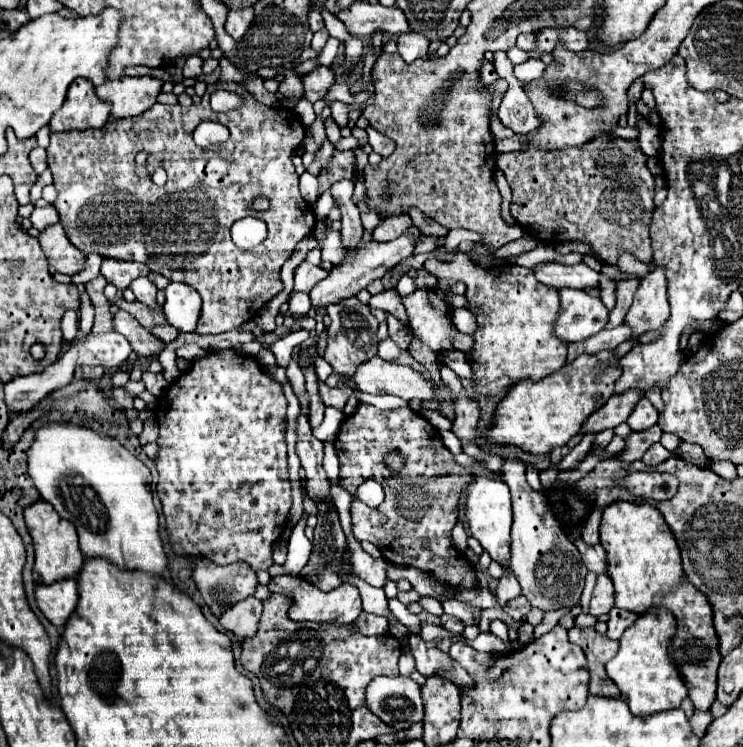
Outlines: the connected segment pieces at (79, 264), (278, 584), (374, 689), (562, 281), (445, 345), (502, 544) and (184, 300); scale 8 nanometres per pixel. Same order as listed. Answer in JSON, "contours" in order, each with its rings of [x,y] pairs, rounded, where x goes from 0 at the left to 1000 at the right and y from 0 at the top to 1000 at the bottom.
{"contours":[[[[81,297],[67,300],[65,305],[59,305],[54,311],[51,321],[54,321],[54,329],[57,329],[67,356],[73,356],[75,364],[97,369],[97,367],[102,367],[105,361],[113,359],[116,343],[94,327],[94,321],[89,319],[86,305],[83,305]]],[[[369,771],[361,782],[361,790],[363,793],[371,793],[371,795],[382,795],[382,798],[390,798],[393,803],[393,811],[388,817],[388,825],[390,830],[396,833],[409,833],[409,830],[417,830],[417,833],[444,833],[444,835],[471,835],[482,827],[482,822],[487,819],[487,811],[485,811],[485,795],[479,790],[479,784],[474,782],[460,782],[455,784],[452,790],[447,793],[433,793],[428,790],[425,784],[415,782],[412,776],[404,776],[404,774],[396,774],[396,771]]],[[[549,905],[503,908],[493,921],[493,945],[530,977],[552,975],[571,961],[565,918]]],[[[732,351],[719,356],[719,369],[724,378],[743,383],[748,388],[754,386],[799,386],[805,383],[808,367],[799,364],[797,359],[791,359],[786,351],[773,353],[773,356],[762,356],[754,351]]],[[[557,388],[541,399],[552,426],[552,442],[565,450],[584,471],[606,469],[606,452],[614,447],[608,436],[608,412],[584,388]]],[[[638,637],[633,648],[624,653],[627,659],[627,693],[635,718],[649,728],[649,734],[659,742],[665,752],[673,758],[686,755],[686,704],[689,704],[689,677],[686,677],[686,656],[676,643],[665,643],[657,637]]],[[[229,378],[221,391],[223,391],[221,423],[226,434],[240,439],[242,444],[264,444],[266,423],[272,415],[269,394],[258,383],[237,378]]]]}

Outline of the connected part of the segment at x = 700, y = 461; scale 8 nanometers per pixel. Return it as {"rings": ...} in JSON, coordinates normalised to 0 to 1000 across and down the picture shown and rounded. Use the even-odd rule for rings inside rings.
{"rings":[[[915,592],[915,597],[910,600],[910,608],[918,610],[918,616],[926,616],[929,621],[937,621],[937,624],[953,624],[956,616],[948,610],[945,600],[939,594],[929,594],[929,592]]]}

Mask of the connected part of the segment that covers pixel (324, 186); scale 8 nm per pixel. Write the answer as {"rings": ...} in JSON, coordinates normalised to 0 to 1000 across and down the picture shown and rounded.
{"rings":[[[474,201],[450,203],[450,209],[444,212],[444,220],[439,220],[439,230],[433,230],[428,238],[431,260],[436,260],[444,252],[444,246],[463,238],[476,241],[476,203]]]}

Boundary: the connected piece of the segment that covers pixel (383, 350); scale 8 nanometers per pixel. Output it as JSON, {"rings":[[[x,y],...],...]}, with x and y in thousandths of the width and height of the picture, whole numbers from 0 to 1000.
{"rings":[[[511,455],[511,463],[509,463],[509,477],[514,477],[517,482],[530,482],[538,477],[538,466],[525,455]]]}

